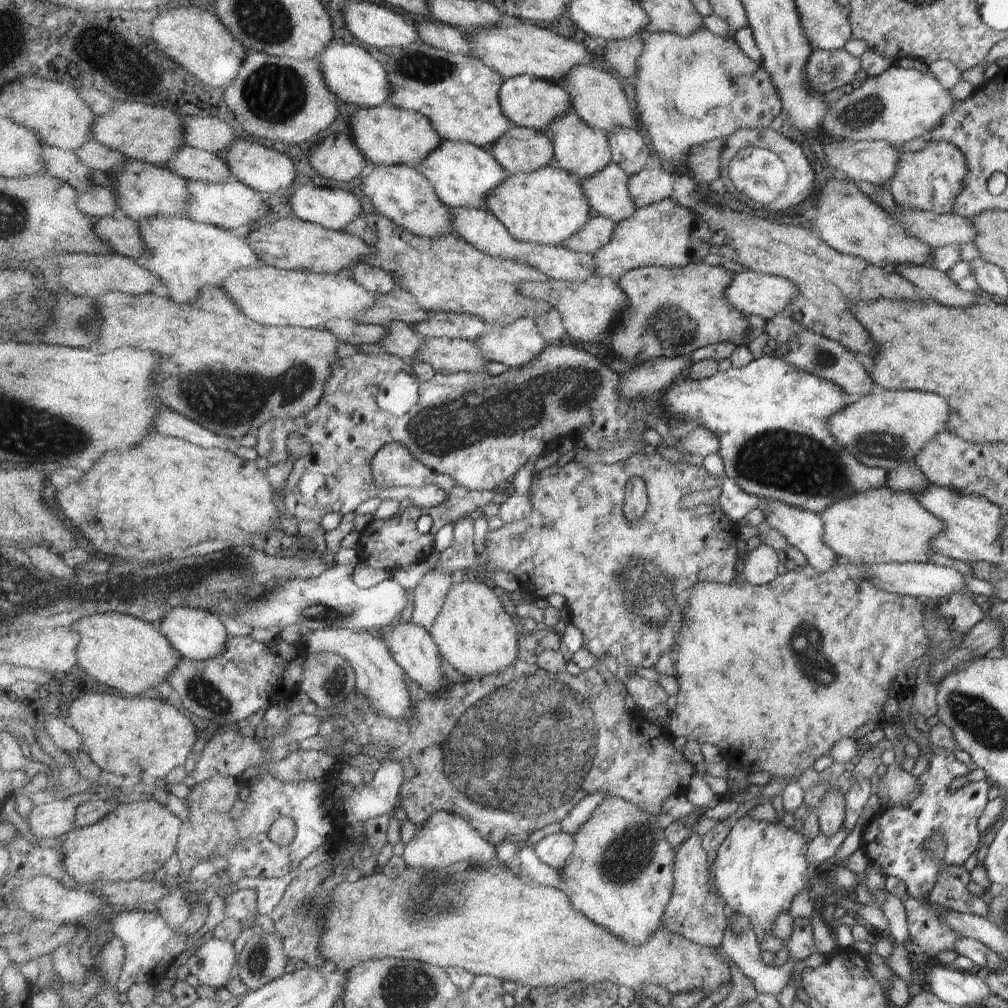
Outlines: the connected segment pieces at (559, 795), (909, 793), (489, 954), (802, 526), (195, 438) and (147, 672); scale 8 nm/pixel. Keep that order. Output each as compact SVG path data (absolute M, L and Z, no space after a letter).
M522 630L519 636L519 659L512 666L505 667L492 675L470 677L460 683L452 683L449 679L449 685L445 685L435 694L427 692L420 684L415 683L405 674L408 687L411 689L412 700L415 701L416 719L397 720L376 713L372 700L358 688L346 698L345 702L334 707L336 713L332 718L336 718L339 714L344 718L350 729L348 739L358 744L363 755L385 761L389 750L390 756L394 757L395 761L402 762L404 781L400 788L399 806L404 809L407 818L415 824L416 832L427 824L428 818L433 812L449 811L468 820L485 840L495 846L505 841L521 846L521 844L527 843L531 834L538 829L561 822L587 794L593 794L596 790L602 790L607 797L620 796L636 804L637 808L642 811L647 811L658 817L669 795L687 792L694 773L694 764L684 758L681 751L673 746L673 737L668 728L662 727L661 724L655 724L653 720L648 720L638 711L625 709L625 696L627 696L628 688L624 681L619 679L620 673L611 672L605 662L599 660L589 669L581 670L577 675L571 675L567 671L545 672L537 666L537 656L542 651L539 646L542 634L543 630L535 631L534 634Z
M895 763L886 766L883 776L879 778L875 786L876 794L883 794L887 798L884 808L905 804L917 794L917 791L916 778L900 769Z
M497 858L497 862L493 861L488 867L482 867L477 863L473 864L469 861L449 865L447 868L440 868L437 870L431 869L417 869L407 866L402 874L396 879L388 878L383 873L371 874L367 876L355 876L353 881L341 883L334 891L334 902L330 907L330 912L325 918L325 932L322 936L322 953L324 957L331 963L341 966L345 971L358 967L361 963L375 960L375 959L407 959L419 960L419 962L427 963L436 967L441 967L447 970L449 967L457 967L468 970L470 973L477 975L491 975L504 981L513 981L519 986L530 986L535 989L537 987L556 987L559 985L566 985L574 982L581 982L588 985L598 985L609 978L614 978L617 986L621 988L631 988L634 994L641 992L647 985L658 985L669 991L673 996L681 993L690 993L691 991L700 991L703 997L707 997L715 990L720 989L724 985L729 985L731 975L729 975L729 965L727 962L731 961L729 957L723 955L719 949L713 947L706 947L694 943L682 934L674 933L669 929L661 927L657 929L655 934L650 936L646 943L635 946L631 943L626 943L620 939L616 934L609 932L609 929L603 928L596 922L589 920L587 916L583 916L581 912L577 912L571 906L571 900L563 890L556 889L549 885L532 882L529 879L524 879L522 873L513 870L511 867L506 867Z
M766 499L766 507L762 510L763 520L774 530L779 532L793 548L797 548L806 558L807 564L819 573L829 570L837 560L836 554L821 540L822 524L819 517L812 512L804 511L788 504Z
M173 410L157 412L157 420L153 420L153 428L161 434L177 436L205 448L215 447L231 451L236 446L240 446L239 440L215 434Z
M122 612L81 617L70 627L80 634L80 644L76 648L78 667L99 682L127 692L131 697L143 694L151 686L168 682L168 676L180 666L180 660L185 659L157 624Z

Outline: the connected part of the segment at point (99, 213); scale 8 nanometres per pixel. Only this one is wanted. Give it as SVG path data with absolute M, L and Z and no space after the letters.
M95 185L90 191L80 194L79 208L95 219L113 216L118 208L117 197L115 188Z

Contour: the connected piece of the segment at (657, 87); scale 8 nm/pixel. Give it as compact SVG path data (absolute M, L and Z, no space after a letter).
M704 26L689 36L652 33L647 29L639 35L644 40L644 47L637 59L636 78L632 79L635 102L660 163L675 168L684 167L693 147L713 139L726 138L737 129L768 127L775 116L784 116L770 76L762 66L753 64L731 39L715 36Z

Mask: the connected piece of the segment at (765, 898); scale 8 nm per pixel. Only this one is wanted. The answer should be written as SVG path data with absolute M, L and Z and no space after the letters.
M746 813L733 822L733 826L717 848L715 858L709 866L713 870L713 883L717 893L724 900L727 910L744 914L749 919L759 941L763 934L770 933L775 916L779 912L787 911L791 898L808 886L806 841L801 832L795 832L791 827L758 820L755 816L748 817Z

